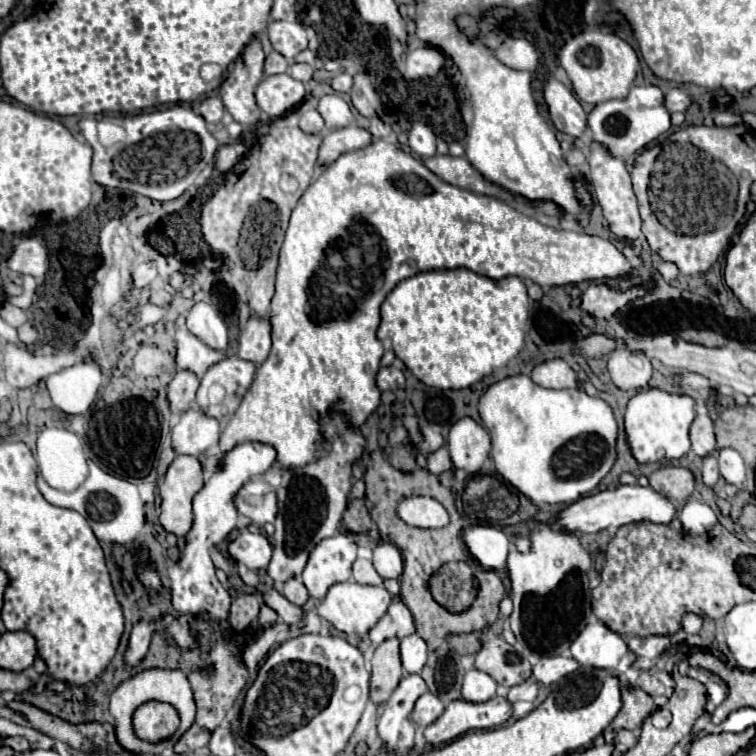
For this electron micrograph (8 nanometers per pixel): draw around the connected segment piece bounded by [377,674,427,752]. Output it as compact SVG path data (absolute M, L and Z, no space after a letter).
M405 674L391 698L385 702L377 724L377 732L387 750L405 752L413 748L415 724L411 720L411 712L417 698L425 692L427 684L419 674Z

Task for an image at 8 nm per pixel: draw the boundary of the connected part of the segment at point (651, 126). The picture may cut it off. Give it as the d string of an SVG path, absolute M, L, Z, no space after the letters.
M655 84L633 86L627 98L621 100L607 100L595 106L589 114L587 124L593 132L593 140L601 142L613 156L629 158L631 154L643 150L649 142L657 140L671 128L671 114L665 108L665 94Z

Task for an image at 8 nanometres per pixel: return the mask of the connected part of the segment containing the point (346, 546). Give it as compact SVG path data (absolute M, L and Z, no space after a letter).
M335 534L321 540L309 554L303 570L303 584L315 600L327 594L327 588L335 582L351 578L351 566L357 558L357 544L349 534Z

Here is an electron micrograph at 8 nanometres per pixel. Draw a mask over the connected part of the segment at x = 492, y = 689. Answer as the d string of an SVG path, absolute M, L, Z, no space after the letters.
M469 670L463 680L463 698L471 702L485 702L493 696L497 696L497 682L481 670Z

